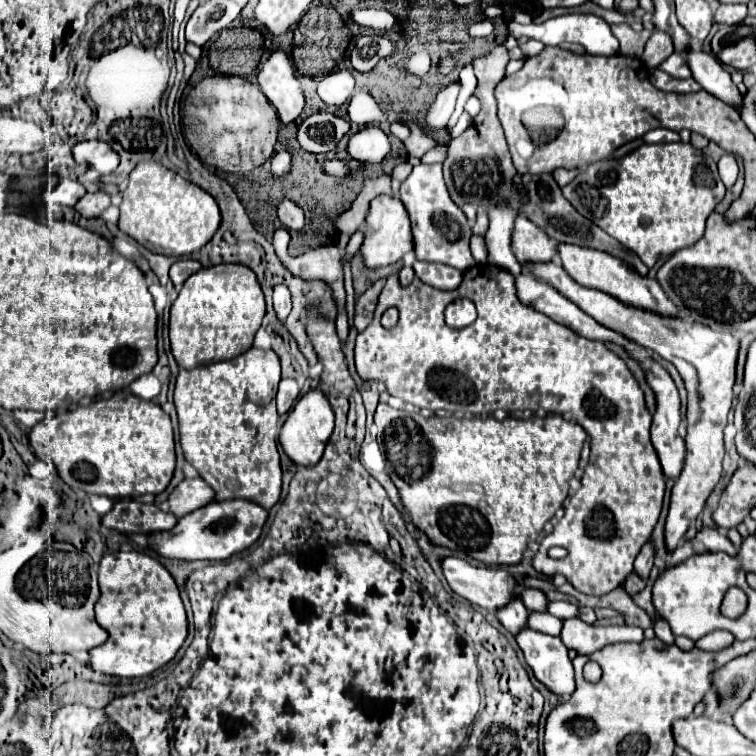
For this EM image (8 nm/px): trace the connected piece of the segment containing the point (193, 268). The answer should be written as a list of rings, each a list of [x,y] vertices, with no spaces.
[[[185,258],[185,260],[179,260],[179,262],[175,262],[175,264],[171,266],[171,270],[169,270],[169,278],[171,278],[171,282],[175,284],[175,288],[181,290],[183,282],[185,282],[193,272],[197,272],[199,268],[201,268],[201,262],[199,262],[199,260]]]

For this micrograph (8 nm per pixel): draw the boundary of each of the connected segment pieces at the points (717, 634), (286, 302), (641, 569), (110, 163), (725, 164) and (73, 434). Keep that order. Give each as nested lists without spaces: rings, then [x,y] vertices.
[[[715,630],[715,632],[709,632],[707,636],[703,636],[701,640],[695,642],[697,648],[701,650],[707,650],[707,652],[719,652],[719,650],[725,650],[733,644],[733,634],[725,632],[725,630]]]
[[[277,284],[273,288],[273,306],[275,306],[275,312],[281,320],[287,318],[287,314],[291,312],[291,294],[289,294],[289,288],[283,286],[283,284]]]
[[[647,540],[641,548],[641,552],[637,554],[637,560],[635,560],[635,572],[643,578],[649,576],[649,570],[653,568],[653,558],[655,558],[655,546],[651,540]]]
[[[83,140],[73,146],[75,162],[83,162],[101,174],[111,174],[119,164],[119,154],[103,140]]]
[[[725,154],[719,158],[719,176],[727,188],[731,188],[733,182],[737,180],[737,172],[739,172],[739,168],[737,168],[733,154]]]
[[[119,390],[111,398],[45,418],[29,432],[37,458],[53,464],[65,484],[109,498],[163,492],[175,470],[173,426],[157,402]]]

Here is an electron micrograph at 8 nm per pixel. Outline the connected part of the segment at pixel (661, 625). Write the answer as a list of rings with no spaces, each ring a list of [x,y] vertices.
[[[659,618],[655,624],[653,624],[653,628],[655,628],[655,634],[657,634],[657,638],[665,644],[674,644],[675,636],[673,636],[673,632],[669,630],[669,624],[665,622],[664,619]]]

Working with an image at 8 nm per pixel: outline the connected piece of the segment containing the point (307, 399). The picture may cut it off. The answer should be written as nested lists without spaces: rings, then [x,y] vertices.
[[[309,390],[297,404],[295,408],[289,412],[283,428],[281,428],[281,434],[279,434],[279,442],[283,446],[283,452],[295,462],[295,464],[301,464],[301,466],[307,466],[307,464],[317,464],[319,458],[323,456],[323,450],[325,450],[325,444],[333,432],[333,422],[335,422],[335,414],[333,414],[333,408],[327,400],[327,396],[321,392],[321,390]]]

